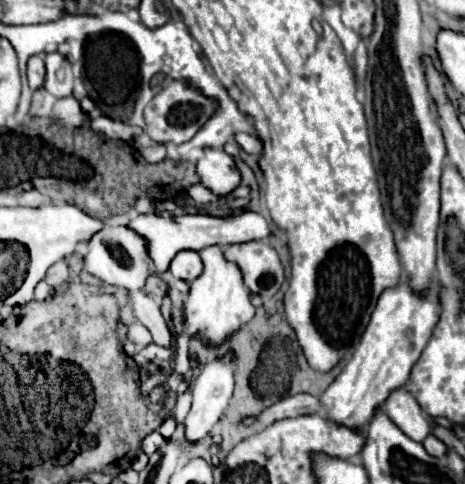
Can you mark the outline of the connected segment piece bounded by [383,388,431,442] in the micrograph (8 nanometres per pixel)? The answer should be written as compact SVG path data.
M397 388L391 392L391 396L385 400L385 412L387 416L415 442L423 442L425 436L431 432L429 420L419 408L415 396L407 388Z

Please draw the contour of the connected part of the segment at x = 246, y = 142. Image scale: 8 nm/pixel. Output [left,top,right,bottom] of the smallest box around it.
[235,132,261,154]

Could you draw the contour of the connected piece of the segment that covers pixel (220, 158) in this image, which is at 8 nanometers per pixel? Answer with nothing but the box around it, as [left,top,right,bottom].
[195,148,241,196]

